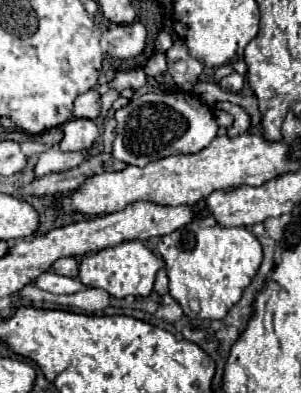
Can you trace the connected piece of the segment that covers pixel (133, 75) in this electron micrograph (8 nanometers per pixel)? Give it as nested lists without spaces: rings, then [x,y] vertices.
[[[129,69],[126,71],[119,71],[115,75],[113,81],[104,85],[98,85],[97,90],[99,94],[105,94],[111,89],[122,91],[124,89],[141,89],[146,84],[146,74],[143,69]]]

